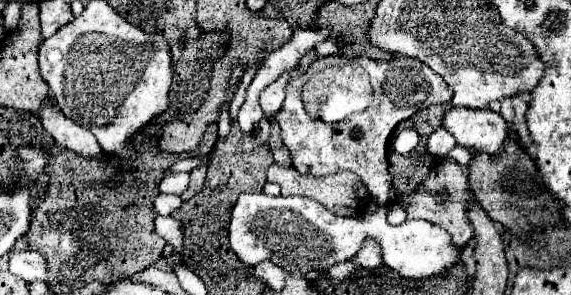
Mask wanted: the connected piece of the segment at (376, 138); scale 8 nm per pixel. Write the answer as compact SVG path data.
M396 57L390 61L354 59L354 63L366 67L370 75L370 83L374 87L374 103L368 109L352 113L348 119L342 119L340 123L334 125L314 119L306 115L302 107L300 93L302 93L302 83L306 81L306 77L302 77L302 79L294 79L288 85L286 101L282 109L276 113L276 121L280 125L282 141L292 153L292 165L298 173L312 177L326 177L340 171L352 171L366 183L374 203L388 205L390 201L388 189L392 177L388 173L386 149L388 149L390 133L400 121L412 117L414 113L430 105L448 103L452 99L452 91L440 75L436 75L416 59L406 59L406 57Z

